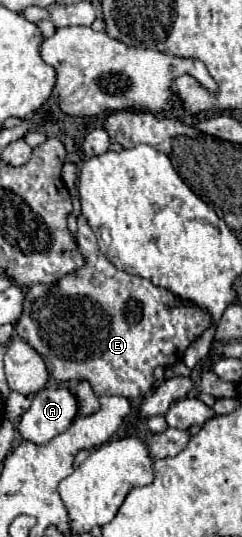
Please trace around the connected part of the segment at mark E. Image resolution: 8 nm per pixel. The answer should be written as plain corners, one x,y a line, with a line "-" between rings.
78,216
76,242
78,242
78,248
80,248
80,252
82,252
86,264
84,264
78,272
74,272
74,274
64,276
62,280
58,280
52,288
50,288
50,286
44,286
44,284
30,286
28,292
26,292
24,312
22,312
22,316
18,318
18,322
16,322
16,332
18,332
24,340
28,340
28,342
34,346
34,350
36,350
38,354
42,354
42,358
46,360
48,372
50,372
56,380
60,380
60,382
80,382
80,380
88,380
96,396
118,394
118,396
124,396
124,398
140,398
140,396
144,396
148,390
152,390
156,366
160,366
160,364
162,364
162,366
172,366
174,362
182,360
182,356
184,356
186,348
190,346
190,342
196,340
196,338
210,326
210,316
208,316
206,312
202,312
202,310
182,306
182,302
176,300
176,296
174,296
172,292
168,292
168,290
164,290
164,288
160,288
160,286
154,286
150,280
140,278
140,276
132,276
132,274
122,272
122,270
118,270
116,266
112,266
112,262
108,262
108,258
104,258
104,254
100,254
96,236
94,236
94,232
90,230
90,226
86,224
86,218
84,218
84,216

